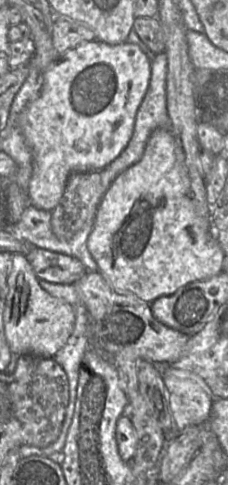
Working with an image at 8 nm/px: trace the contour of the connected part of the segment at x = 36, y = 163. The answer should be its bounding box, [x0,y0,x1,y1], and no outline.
[18,40,151,211]

